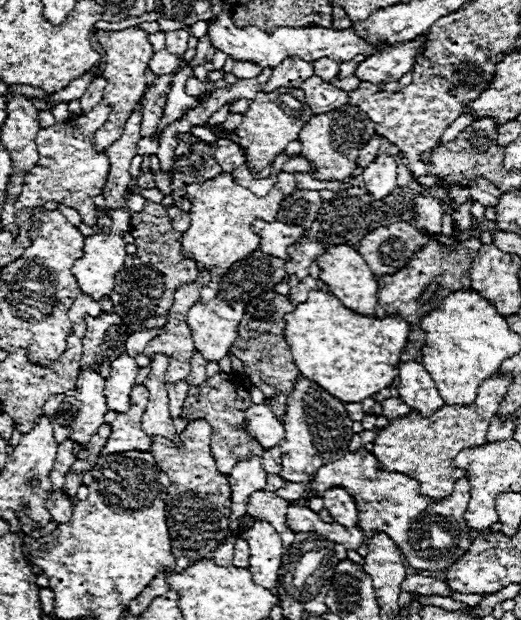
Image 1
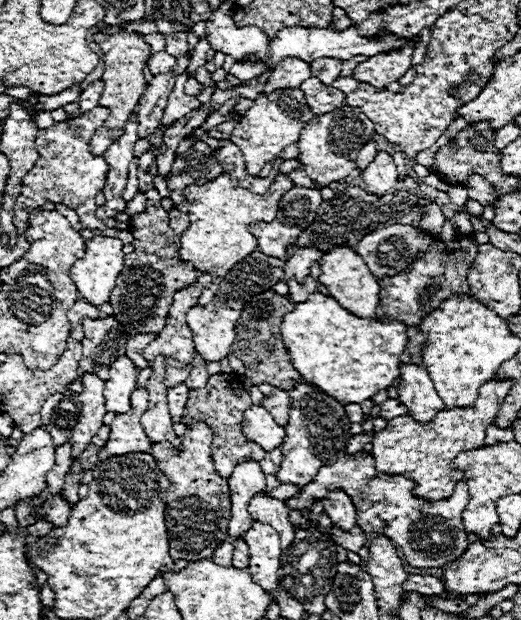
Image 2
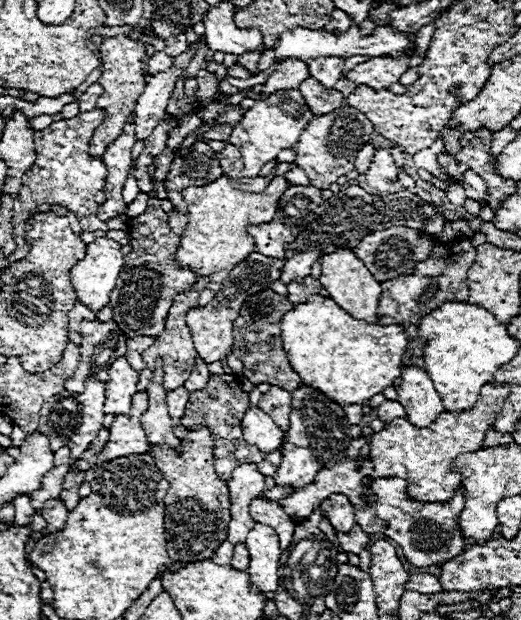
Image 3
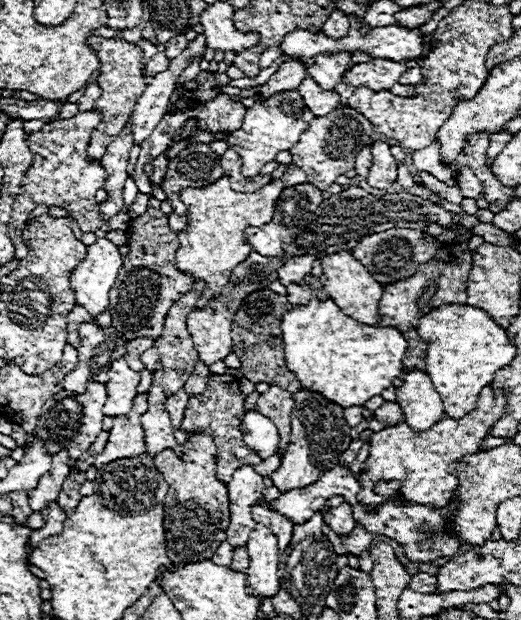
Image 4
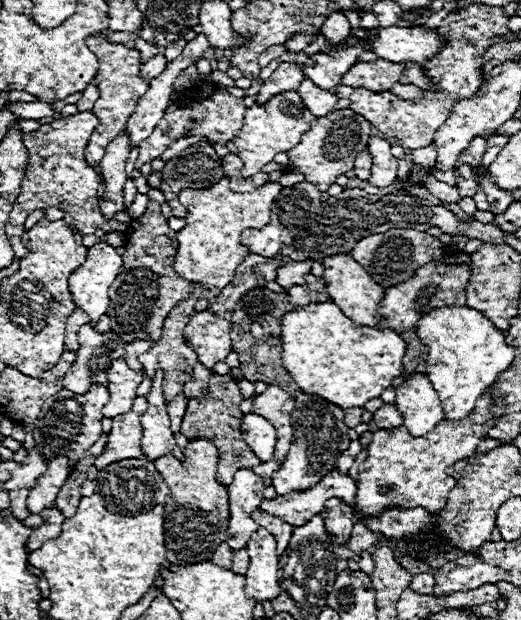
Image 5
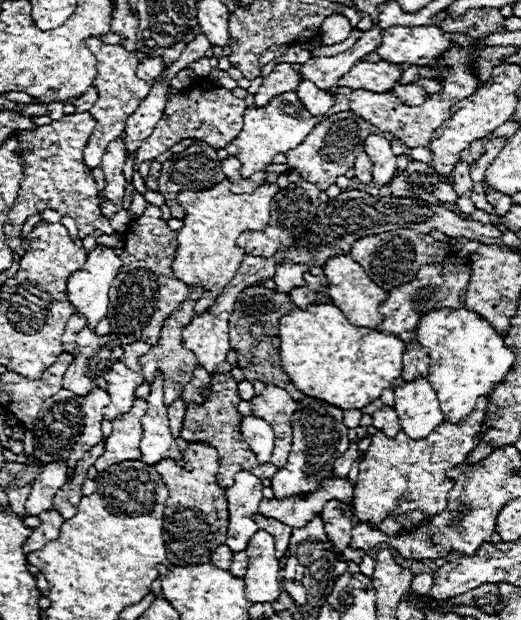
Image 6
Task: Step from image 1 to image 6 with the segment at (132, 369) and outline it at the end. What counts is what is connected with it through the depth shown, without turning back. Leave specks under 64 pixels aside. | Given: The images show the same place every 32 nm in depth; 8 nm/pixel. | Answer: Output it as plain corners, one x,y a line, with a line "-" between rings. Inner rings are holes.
114,362
110,372
106,372
110,404
104,408
104,420
112,422
116,416
130,412
134,404
134,392
144,382
138,372
128,370
122,362

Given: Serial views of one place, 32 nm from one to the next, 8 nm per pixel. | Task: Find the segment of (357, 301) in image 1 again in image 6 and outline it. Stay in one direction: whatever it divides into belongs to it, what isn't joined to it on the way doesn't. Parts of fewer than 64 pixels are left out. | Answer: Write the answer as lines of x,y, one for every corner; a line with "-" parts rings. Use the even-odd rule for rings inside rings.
334,256
326,262
324,274
328,278
328,288
330,288
330,298
336,308
342,310
342,314
350,320
354,326
364,326
376,330
382,324
382,314
378,312
378,306
386,300
386,292
378,288
374,282
370,282
368,274
362,270
360,264
356,264
350,256

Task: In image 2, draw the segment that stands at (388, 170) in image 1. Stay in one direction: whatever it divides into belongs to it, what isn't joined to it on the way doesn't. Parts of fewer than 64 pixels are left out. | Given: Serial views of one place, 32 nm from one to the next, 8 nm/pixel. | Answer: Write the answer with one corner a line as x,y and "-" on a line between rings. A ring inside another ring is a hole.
378,152
374,162
362,174
362,178
374,194
384,196
396,184
398,168
396,168
396,164
388,152

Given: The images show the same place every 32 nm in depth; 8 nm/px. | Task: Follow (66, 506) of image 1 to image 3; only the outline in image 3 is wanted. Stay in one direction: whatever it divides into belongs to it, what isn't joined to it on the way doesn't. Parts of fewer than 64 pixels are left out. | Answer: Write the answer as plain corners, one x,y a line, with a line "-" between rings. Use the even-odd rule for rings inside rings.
50,500
50,504
46,504
46,508
42,508
40,512
46,520
46,530
44,532
34,532
32,538
38,540
38,538
44,538
48,534
54,534
54,532
60,532
64,528
64,522
68,518
68,510
64,508
64,504
60,500

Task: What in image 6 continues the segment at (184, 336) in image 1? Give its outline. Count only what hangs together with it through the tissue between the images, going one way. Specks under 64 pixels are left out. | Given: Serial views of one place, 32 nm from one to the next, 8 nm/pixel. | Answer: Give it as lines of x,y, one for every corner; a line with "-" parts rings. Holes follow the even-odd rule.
184,300
182,306
164,322
158,344
152,346
150,352
140,358
144,378
154,378
154,370
162,372
162,378
164,378
164,404
166,406
170,406
174,400
178,400
184,386
192,380
196,360
194,360
194,354
190,350
182,348
182,328
188,326
192,318
194,318
194,300

